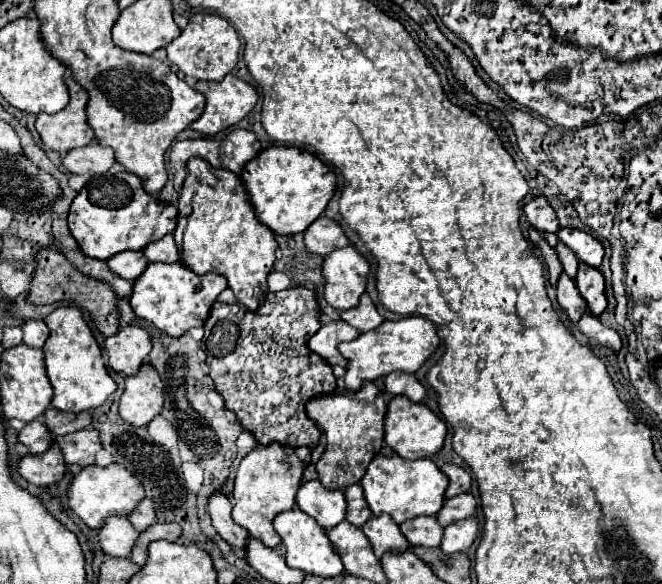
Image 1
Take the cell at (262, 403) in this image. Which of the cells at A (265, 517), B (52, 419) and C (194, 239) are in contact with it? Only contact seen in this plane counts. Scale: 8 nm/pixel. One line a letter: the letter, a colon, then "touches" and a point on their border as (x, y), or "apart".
A: touches (279, 443)
B: apart
C: touches (247, 308)

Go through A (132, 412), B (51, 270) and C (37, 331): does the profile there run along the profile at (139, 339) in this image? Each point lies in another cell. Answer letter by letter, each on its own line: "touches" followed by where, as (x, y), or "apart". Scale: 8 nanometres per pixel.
A: touches (136, 371)
B: touches (115, 332)
C: touches (106, 360)

